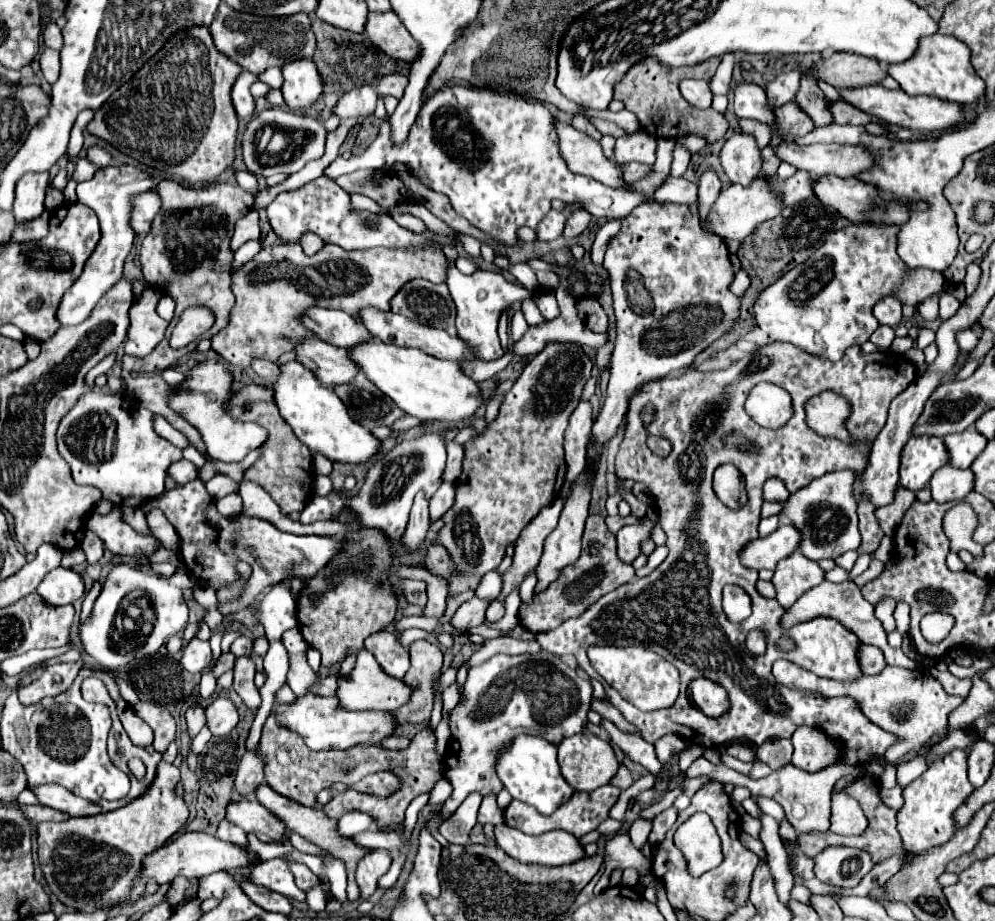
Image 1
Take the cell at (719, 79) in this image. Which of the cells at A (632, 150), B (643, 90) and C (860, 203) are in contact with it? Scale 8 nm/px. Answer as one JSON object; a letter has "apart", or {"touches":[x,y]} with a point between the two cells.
{"A":"apart","B":{"touches":[716,68]},"C":"apart"}

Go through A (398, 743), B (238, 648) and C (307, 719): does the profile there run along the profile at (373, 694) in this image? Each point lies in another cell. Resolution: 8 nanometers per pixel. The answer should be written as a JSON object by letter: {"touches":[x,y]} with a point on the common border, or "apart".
{"A":"apart","B":"apart","C":{"touches":[357,710]}}

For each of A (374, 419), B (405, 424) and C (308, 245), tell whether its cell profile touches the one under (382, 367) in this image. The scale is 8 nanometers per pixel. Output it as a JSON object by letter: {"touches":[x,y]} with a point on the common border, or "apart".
{"A":{"touches":[381,392]},"B":{"touches":[415,417]},"C":"apart"}

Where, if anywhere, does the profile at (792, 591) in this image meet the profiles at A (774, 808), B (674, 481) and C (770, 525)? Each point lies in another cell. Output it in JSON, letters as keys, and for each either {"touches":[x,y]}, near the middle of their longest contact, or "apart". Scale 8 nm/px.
{"A":"apart","B":{"touches":[779,604]},"C":"apart"}

